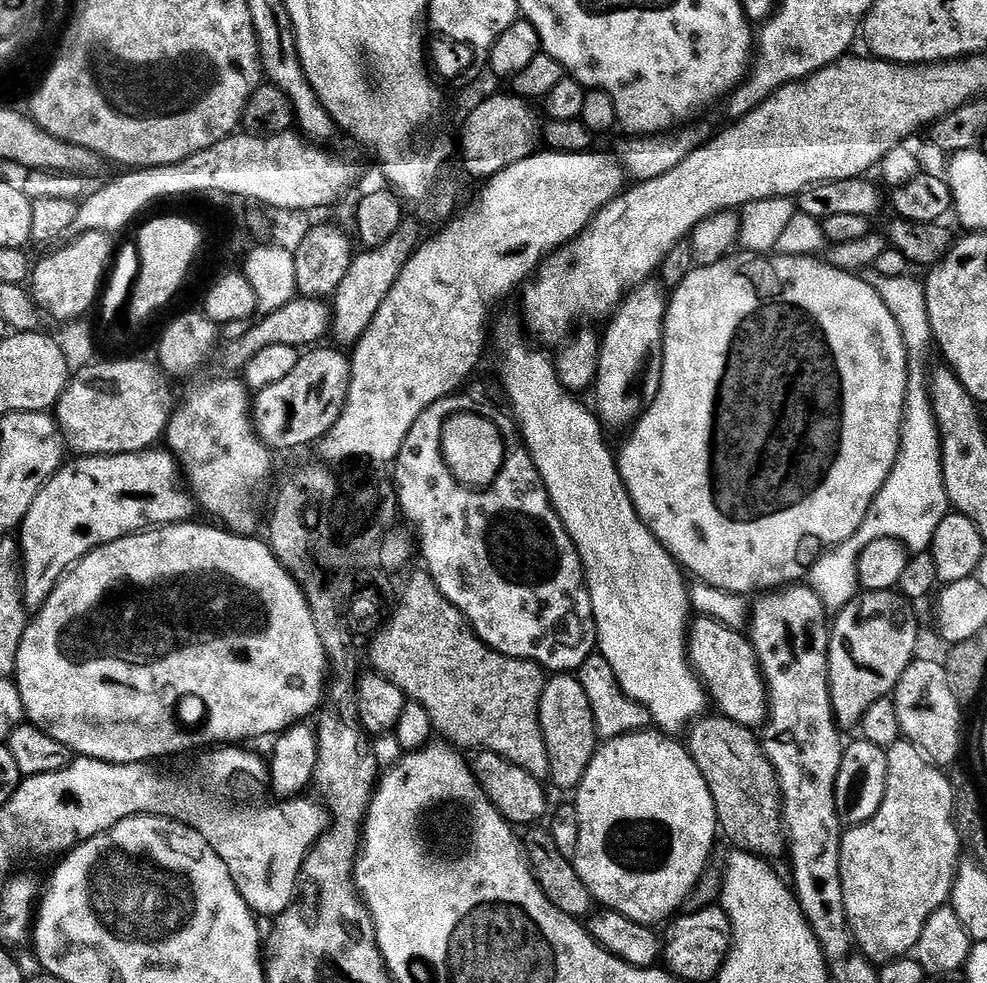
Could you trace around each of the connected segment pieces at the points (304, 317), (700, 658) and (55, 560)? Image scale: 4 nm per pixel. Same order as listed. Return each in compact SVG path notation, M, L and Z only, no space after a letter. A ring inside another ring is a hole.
M297 298L292 300L282 310L267 313L256 326L250 327L240 338L227 344L222 354L222 366L227 375L236 376L243 373L254 357L268 348L282 348L282 346L310 348L318 343L332 328L331 307L321 299Z
M700 618L691 625L688 659L700 677L709 697L721 708L723 719L738 722L743 728L759 729L768 719L768 689L756 663L756 651L743 631L727 628L716 620Z
M167 450L156 451L76 458L48 480L18 529L22 591L29 609L39 609L69 569L96 547L149 526L193 519L194 500L182 487L176 457Z

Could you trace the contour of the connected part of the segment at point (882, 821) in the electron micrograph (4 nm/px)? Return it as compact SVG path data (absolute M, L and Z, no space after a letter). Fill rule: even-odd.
M901 738L893 748L887 749L888 785L886 786L886 794L882 798L882 806L878 810L878 814L874 814L874 818L870 818L870 822L866 822L862 826L854 826L847 829L840 837L840 877L842 878L842 894L844 895L848 927L852 930L855 947L871 964L877 966L886 965L891 960L903 960L911 953L908 952L911 948L913 951L919 945L922 938L922 930L926 926L928 919L939 908L945 907L949 903L952 894L952 883L956 877L956 869L962 860L962 857L960 857L962 841L960 832L956 828L956 817L954 815L956 810L956 792L952 788L951 779L947 775L944 777L919 751L923 752L913 741L907 738Z

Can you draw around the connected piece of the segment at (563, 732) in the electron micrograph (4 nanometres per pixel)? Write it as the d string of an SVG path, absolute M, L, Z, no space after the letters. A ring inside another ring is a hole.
M556 674L545 683L540 703L540 725L546 742L546 750L550 758L550 784L562 791L571 793L580 787L582 778L590 766L598 747L594 710L590 710L590 698L586 698L586 690L582 690L582 682L576 674Z

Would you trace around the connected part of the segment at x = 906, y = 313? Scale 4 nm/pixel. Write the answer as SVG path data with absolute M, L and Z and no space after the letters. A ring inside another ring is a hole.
M873 275L870 280L878 298L886 302L886 310L894 314L894 322L898 322L898 330L902 334L902 342L908 355L904 427L900 430L900 453L896 455L892 473L872 501L868 517L845 544L829 548L823 556L817 558L810 569L810 586L829 610L845 608L861 591L858 564L862 550L866 550L870 542L882 539L899 540L913 553L929 551L942 518L950 512L942 474L944 456L940 453L940 427L932 409L930 367L928 368L928 363L932 360L932 348L934 352L934 337L924 284L912 279L911 275L898 278Z

